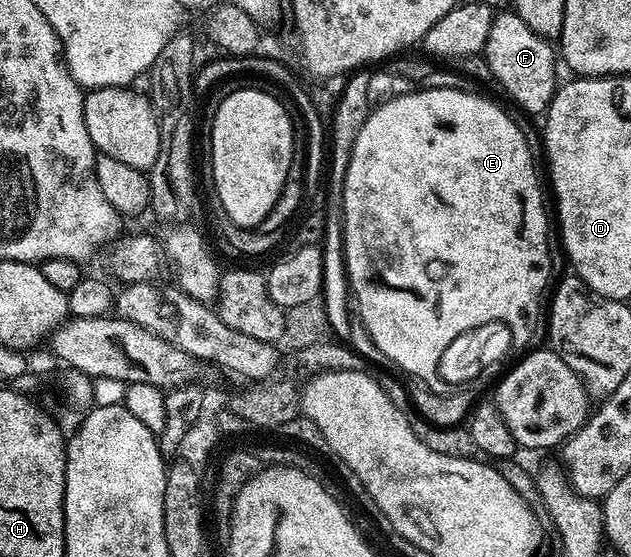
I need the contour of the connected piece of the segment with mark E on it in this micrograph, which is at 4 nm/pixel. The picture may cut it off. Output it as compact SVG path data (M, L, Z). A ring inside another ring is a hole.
M418 89L415 93L401 93L385 101L381 105L376 105L370 110L364 125L359 129L356 141L352 145L351 158L348 161L347 173L343 177L344 203L343 213L347 216L347 261L351 261L351 281L355 281L355 293L359 293L359 305L363 305L363 317L367 317L367 325L371 325L371 333L375 333L375 341L399 361L399 365L407 365L407 369L415 369L415 373L423 373L428 376L429 371L433 371L435 361L445 361L447 347L453 347L453 343L467 343L467 333L475 333L475 325L491 325L491 321L499 321L499 325L507 325L511 328L511 337L517 341L530 346L535 333L535 324L541 317L541 307L533 307L529 303L521 301L535 301L542 306L545 301L543 292L547 289L547 280L551 277L551 241L547 238L547 209L543 206L543 189L539 186L539 173L535 170L535 157L531 154L531 145L527 142L525 134L519 130L519 125L498 105L495 101L490 101L487 97L482 97L482 92L466 93L460 89ZM463 333L463 341L455 341Z

